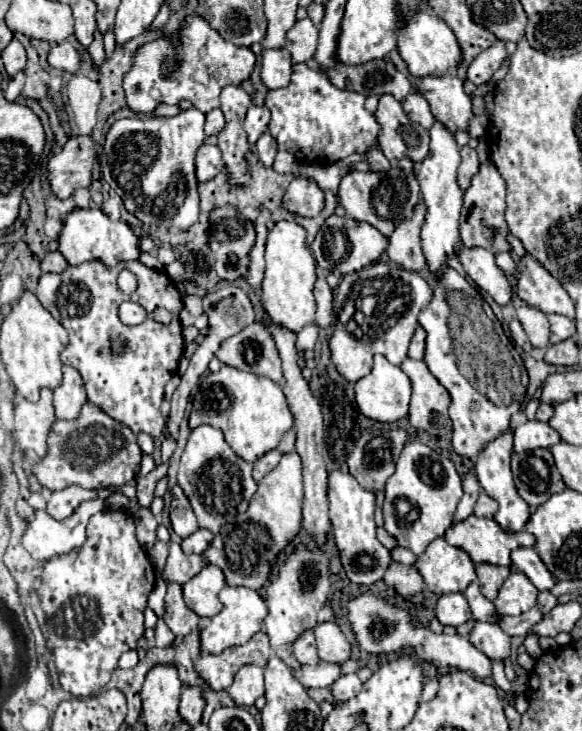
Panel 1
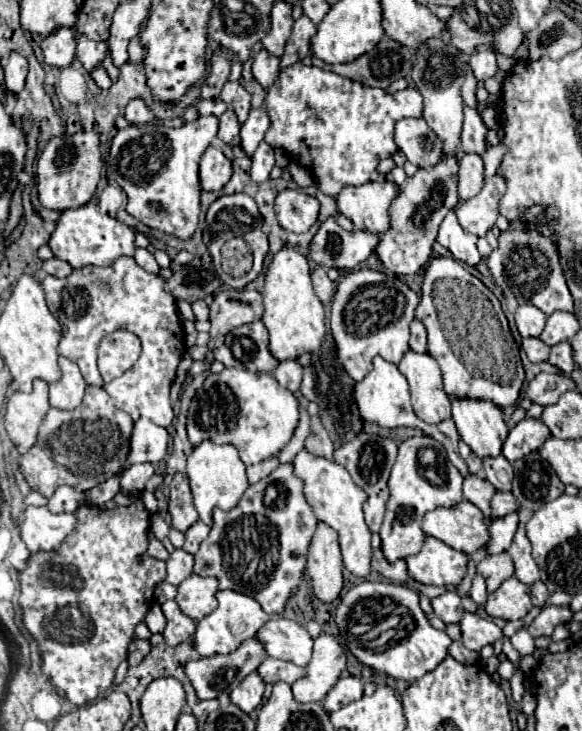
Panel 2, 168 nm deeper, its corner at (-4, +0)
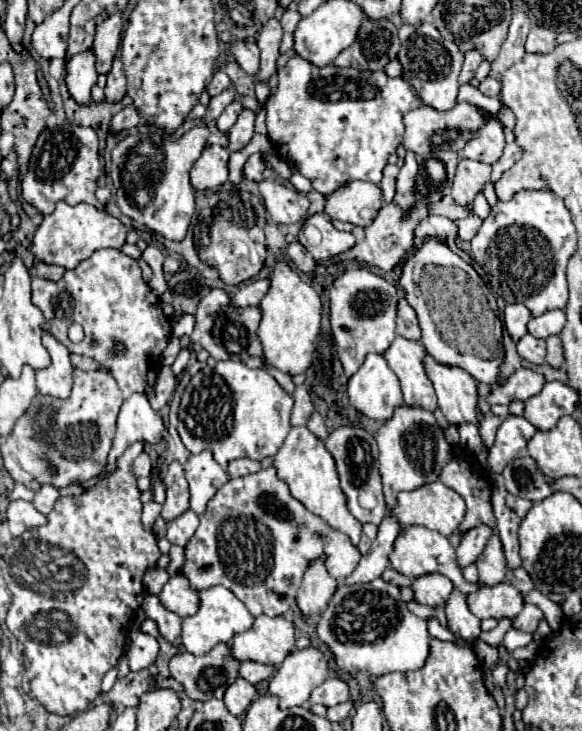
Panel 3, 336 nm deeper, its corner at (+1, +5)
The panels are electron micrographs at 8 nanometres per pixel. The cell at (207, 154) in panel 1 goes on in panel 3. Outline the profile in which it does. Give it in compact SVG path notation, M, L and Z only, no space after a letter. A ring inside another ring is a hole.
M208 145L198 161L192 165L190 181L196 191L216 189L228 181L228 155L230 151L220 145Z

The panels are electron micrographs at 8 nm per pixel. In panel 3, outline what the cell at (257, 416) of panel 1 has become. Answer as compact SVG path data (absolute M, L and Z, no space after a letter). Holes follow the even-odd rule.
M218 361L212 369L204 367L198 371L188 387L184 389L180 413L178 413L178 433L184 443L184 447L190 453L200 453L204 449L210 449L214 453L214 459L226 467L230 461L248 457L262 461L264 457L274 457L280 445L284 443L288 431L290 431L290 411L292 411L292 397L278 385L278 381L264 369L250 369L242 361Z

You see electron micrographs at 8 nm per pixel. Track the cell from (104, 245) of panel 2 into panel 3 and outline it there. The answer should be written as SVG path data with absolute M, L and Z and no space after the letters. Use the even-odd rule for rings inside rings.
M58 201L56 211L52 215L46 215L44 221L40 223L34 235L32 251L44 263L62 265L64 269L74 269L78 267L78 263L86 261L98 249L108 249L108 247L120 249L126 243L126 235L128 235L126 227L120 223L120 219L112 217L110 213L100 211L88 203L72 207L64 201Z

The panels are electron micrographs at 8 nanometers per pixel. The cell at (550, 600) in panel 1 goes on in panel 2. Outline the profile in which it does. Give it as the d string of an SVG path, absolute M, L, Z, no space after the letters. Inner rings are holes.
M537 580L535 584L531 584L531 602L533 602L533 606L543 606L547 598L549 598L547 586L541 580Z

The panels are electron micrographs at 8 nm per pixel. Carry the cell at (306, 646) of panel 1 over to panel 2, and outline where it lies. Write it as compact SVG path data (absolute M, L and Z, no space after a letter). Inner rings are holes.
M289 618L269 620L255 636L265 650L265 656L293 662L297 666L307 664L311 658L313 640L307 630Z

